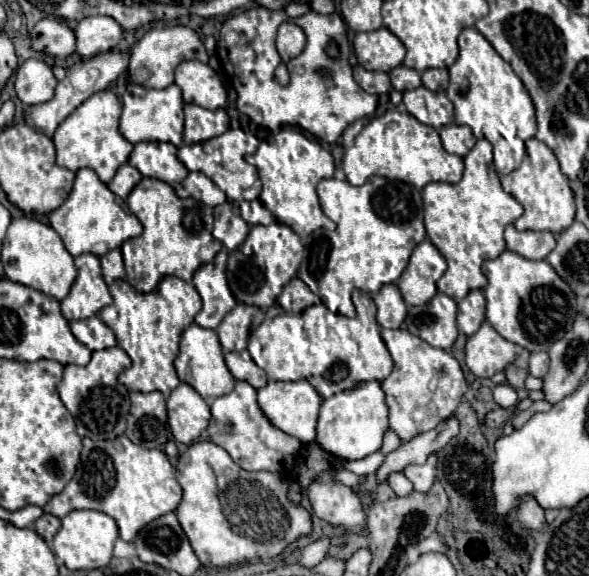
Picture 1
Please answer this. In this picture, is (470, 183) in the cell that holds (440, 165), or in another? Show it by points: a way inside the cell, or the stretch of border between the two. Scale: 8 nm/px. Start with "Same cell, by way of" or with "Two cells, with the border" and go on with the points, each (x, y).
Two cells, with the border (421, 190), (426, 185), (428, 185), (428, 183), (457, 183), (458, 181), (460, 181), (465, 169), (463, 158)

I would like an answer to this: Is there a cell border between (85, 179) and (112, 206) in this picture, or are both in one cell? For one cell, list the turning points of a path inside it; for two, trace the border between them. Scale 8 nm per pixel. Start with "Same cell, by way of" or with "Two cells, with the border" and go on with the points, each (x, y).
Same cell, by way of (94, 183), (94, 209)

